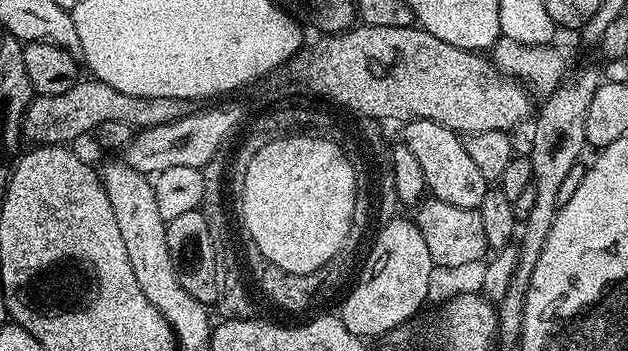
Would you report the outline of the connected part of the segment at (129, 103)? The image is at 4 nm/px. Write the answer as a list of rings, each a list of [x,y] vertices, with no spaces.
[[[79,80],[75,82],[72,88],[68,88],[68,92],[60,92],[59,94],[39,94],[30,99],[30,106],[26,109],[26,115],[22,121],[22,132],[23,135],[28,139],[31,138],[31,143],[40,146],[60,146],[63,144],[74,144],[77,138],[82,138],[86,133],[97,131],[99,124],[104,120],[117,120],[120,124],[128,124],[132,128],[137,128],[138,130],[146,130],[150,126],[155,126],[156,124],[168,124],[172,120],[180,120],[183,116],[191,113],[192,106],[187,99],[184,98],[169,98],[168,96],[156,96],[155,98],[145,98],[144,96],[127,96],[125,92],[116,92],[116,88],[112,88],[109,84],[104,84],[103,82],[97,80],[89,80],[90,82],[85,82],[85,80]]]

